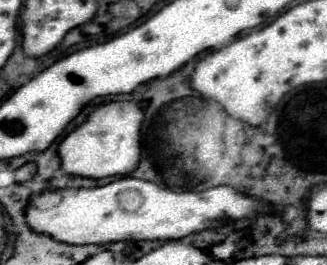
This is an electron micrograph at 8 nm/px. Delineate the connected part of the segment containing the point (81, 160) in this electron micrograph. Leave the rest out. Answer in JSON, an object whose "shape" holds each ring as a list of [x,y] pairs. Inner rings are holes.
{"shape":[[[148,99],[144,101],[112,101],[98,105],[82,125],[68,133],[58,145],[60,169],[66,175],[88,179],[104,179],[114,175],[130,175],[140,163],[140,127]]]}

